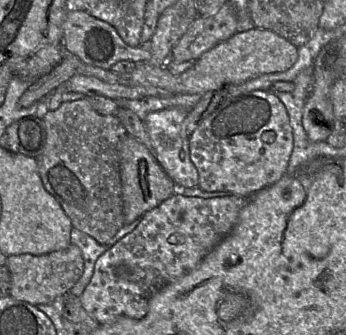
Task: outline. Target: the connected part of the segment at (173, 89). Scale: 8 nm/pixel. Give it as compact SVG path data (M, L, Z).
M253 28L237 32L226 41L203 53L191 68L175 75L166 66L154 66L150 63L137 63L129 73L114 73L111 69L103 69L85 64L81 61L77 74L93 76L109 84L126 86L155 86L172 94L205 94L229 84L239 84L255 79L264 74L284 72L291 68L298 58L297 47L272 31Z

